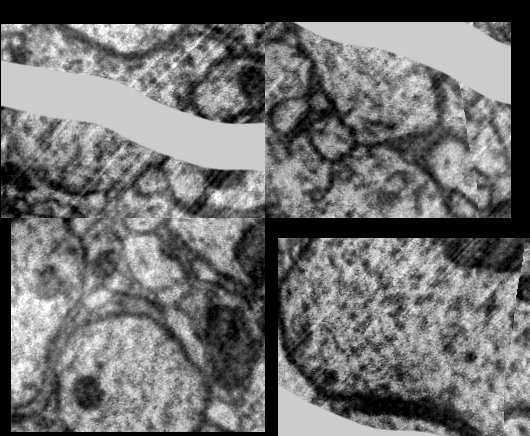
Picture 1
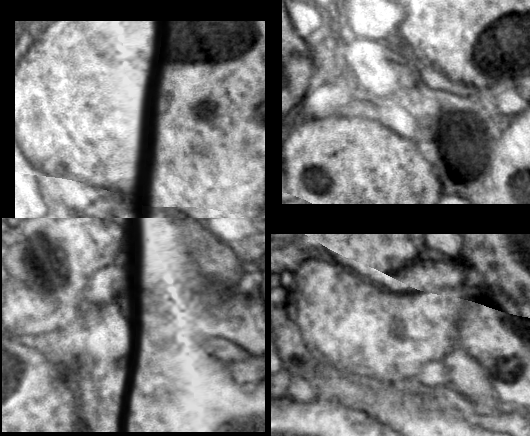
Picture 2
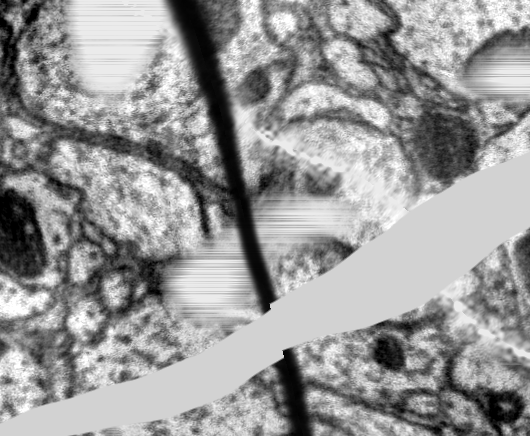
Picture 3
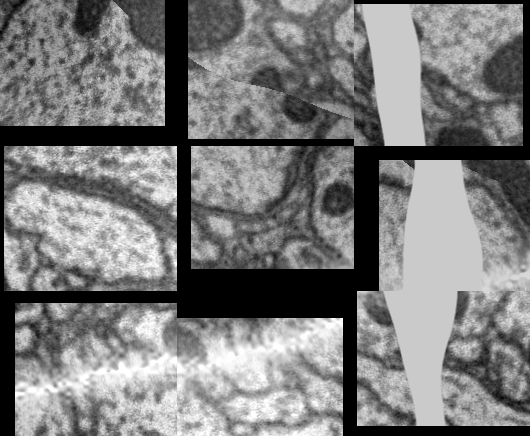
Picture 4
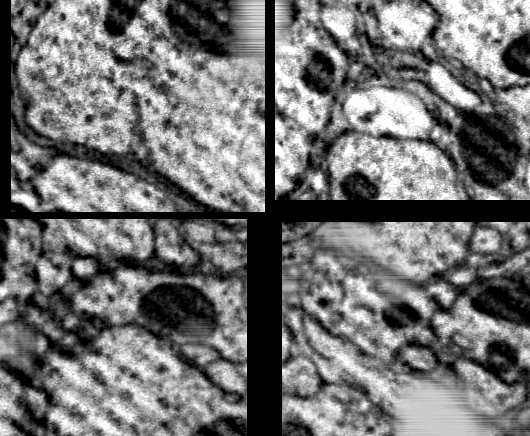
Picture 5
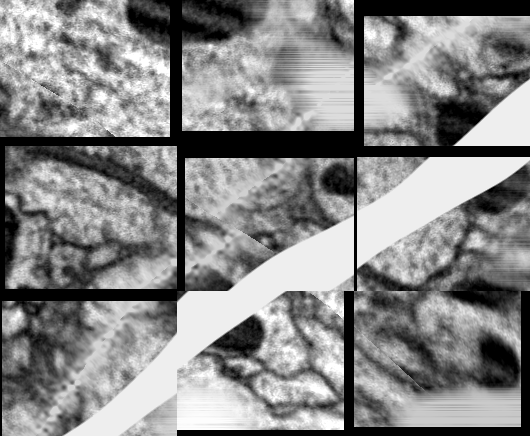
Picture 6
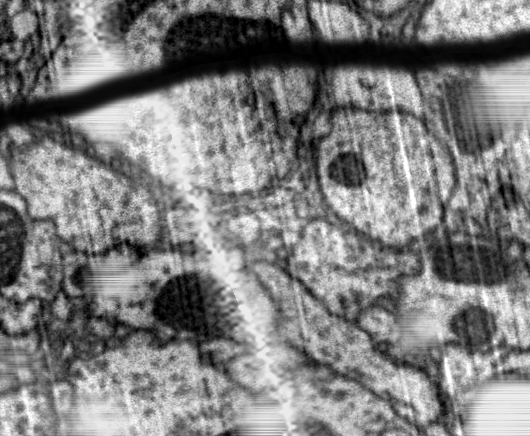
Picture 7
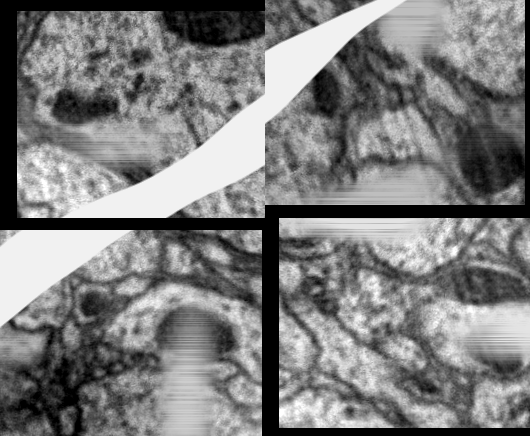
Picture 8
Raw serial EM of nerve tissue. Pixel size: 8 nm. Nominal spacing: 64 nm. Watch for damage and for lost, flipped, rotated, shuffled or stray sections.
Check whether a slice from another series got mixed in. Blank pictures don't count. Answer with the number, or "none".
none

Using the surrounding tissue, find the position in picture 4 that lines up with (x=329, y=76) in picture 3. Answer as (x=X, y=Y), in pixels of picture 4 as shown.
(x=336, y=98)

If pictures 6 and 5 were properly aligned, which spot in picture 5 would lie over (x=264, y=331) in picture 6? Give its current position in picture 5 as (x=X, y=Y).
(x=218, y=314)

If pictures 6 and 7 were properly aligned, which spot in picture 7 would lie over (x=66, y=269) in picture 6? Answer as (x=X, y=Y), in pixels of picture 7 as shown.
(x=76, y=279)

